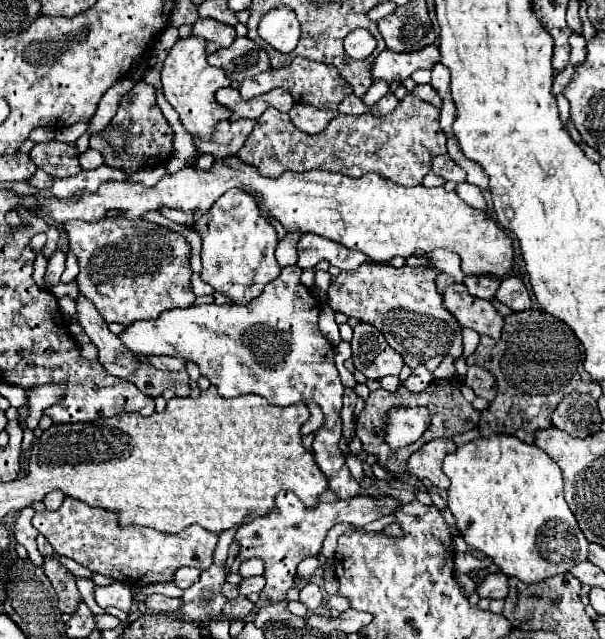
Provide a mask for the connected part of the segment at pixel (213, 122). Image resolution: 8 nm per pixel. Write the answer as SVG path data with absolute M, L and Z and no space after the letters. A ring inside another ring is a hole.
M189 36L185 40L177 40L177 44L171 48L169 56L163 62L161 70L161 82L163 82L163 94L165 100L177 110L185 130L189 134L199 134L203 138L209 138L221 120L231 118L231 110L215 102L215 92L221 86L229 86L229 78L221 68L213 68L207 64L207 52L205 42L197 36Z

